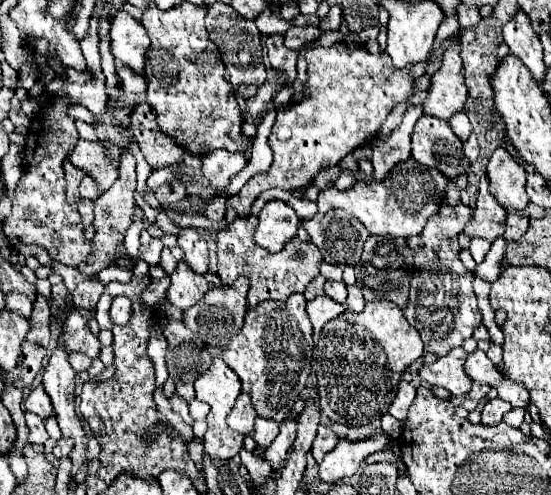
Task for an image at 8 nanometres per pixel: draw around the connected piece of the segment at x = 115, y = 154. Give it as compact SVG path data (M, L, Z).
M97 139L97 143L103 145L103 149L109 153L109 159L111 159L111 161L115 161L115 163L121 161L121 153L123 153L123 149L121 149L117 143L111 143L111 141L99 141L99 139Z

